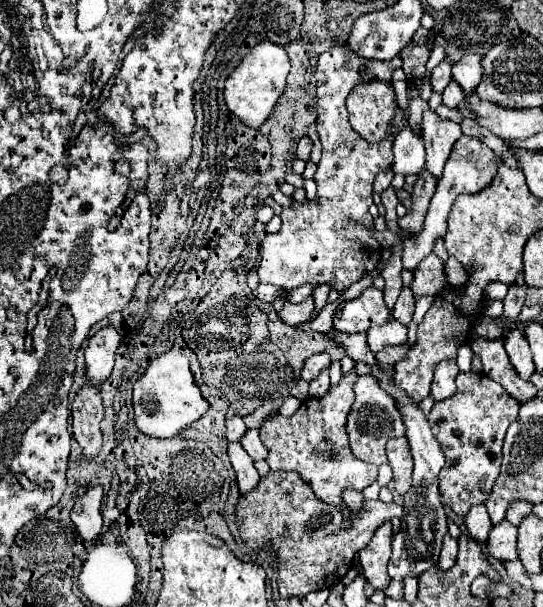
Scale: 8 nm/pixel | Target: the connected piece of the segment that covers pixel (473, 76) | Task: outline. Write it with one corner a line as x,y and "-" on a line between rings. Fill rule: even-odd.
464,55
458,63
452,65
452,77
454,81
458,81
458,85
470,93
478,87
478,83
482,81
482,65
480,65
482,57
480,55

